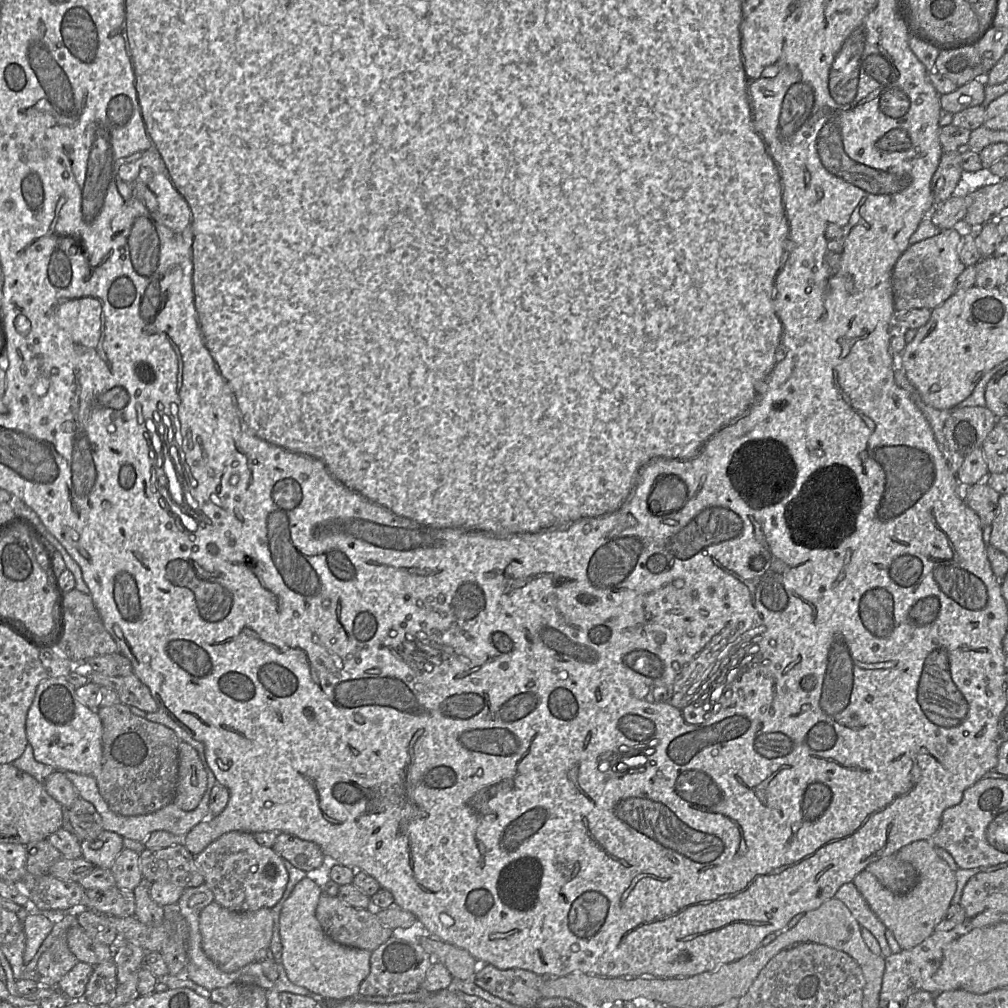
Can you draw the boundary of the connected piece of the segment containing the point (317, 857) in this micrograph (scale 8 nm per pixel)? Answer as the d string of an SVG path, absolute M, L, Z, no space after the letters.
M286 832L278 833L272 849L294 867L305 872L321 866L324 853L319 845Z

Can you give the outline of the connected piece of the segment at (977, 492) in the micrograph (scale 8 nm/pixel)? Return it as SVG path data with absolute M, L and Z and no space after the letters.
M986 482L964 489L964 500L978 516L982 528L990 526L998 514L1000 495Z

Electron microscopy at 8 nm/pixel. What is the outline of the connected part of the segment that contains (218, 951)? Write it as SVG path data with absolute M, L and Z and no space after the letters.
M213 901L199 915L201 946L205 955L223 972L231 973L257 961L257 953L268 949L273 935L274 920L269 908L234 912Z

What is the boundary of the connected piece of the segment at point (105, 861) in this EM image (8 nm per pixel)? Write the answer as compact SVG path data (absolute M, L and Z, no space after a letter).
M103 830L95 840L80 842L82 857L96 868L111 869L115 859L124 849L123 837L117 833Z

